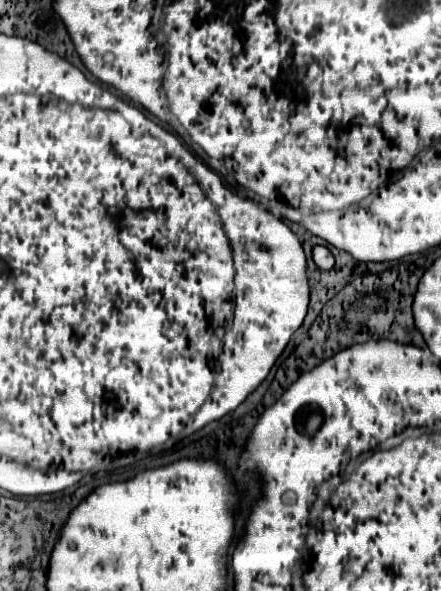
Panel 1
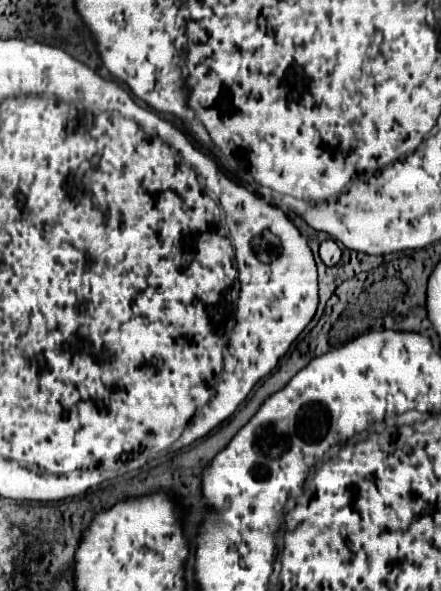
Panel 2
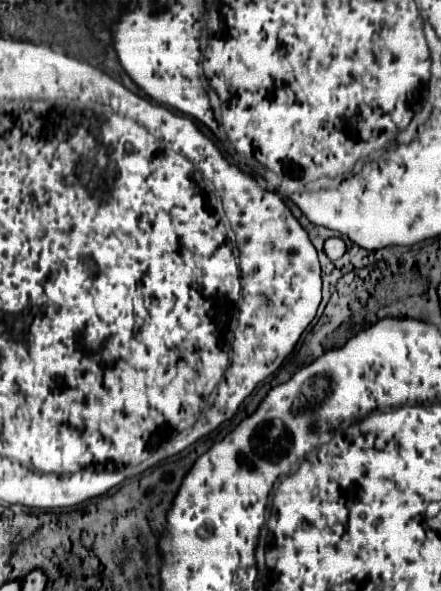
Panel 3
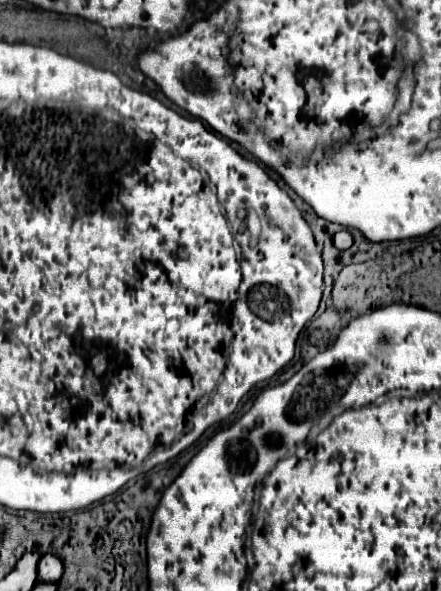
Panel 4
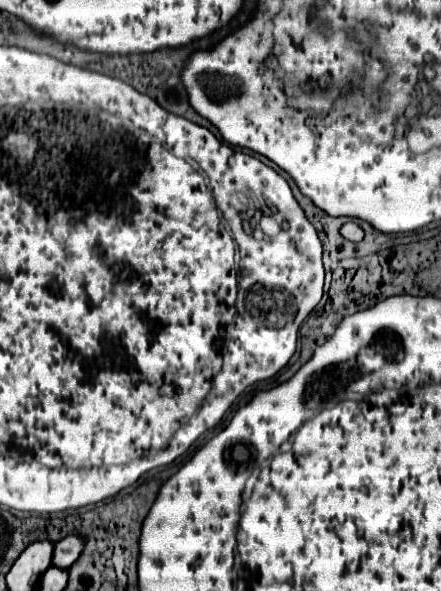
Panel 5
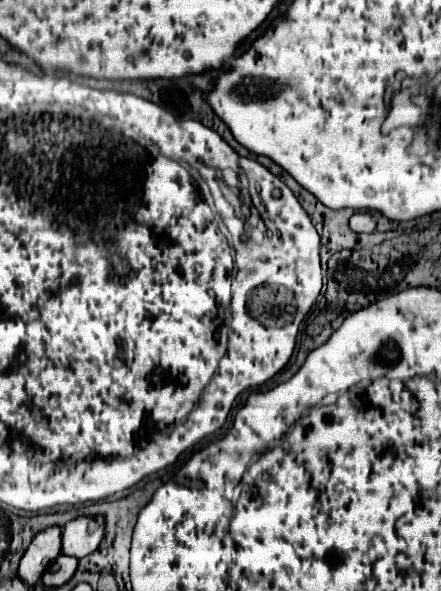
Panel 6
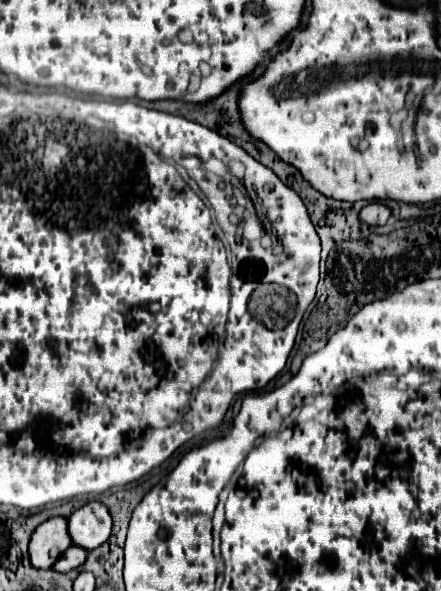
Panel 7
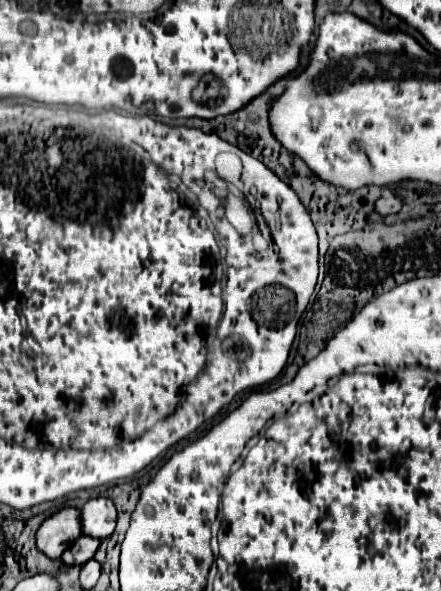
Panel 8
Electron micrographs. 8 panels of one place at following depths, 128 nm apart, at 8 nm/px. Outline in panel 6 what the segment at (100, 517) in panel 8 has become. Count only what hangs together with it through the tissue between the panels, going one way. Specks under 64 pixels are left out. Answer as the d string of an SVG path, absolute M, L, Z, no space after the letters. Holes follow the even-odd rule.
M76 518L62 528L62 554L84 558L94 552L104 536L104 520Z

